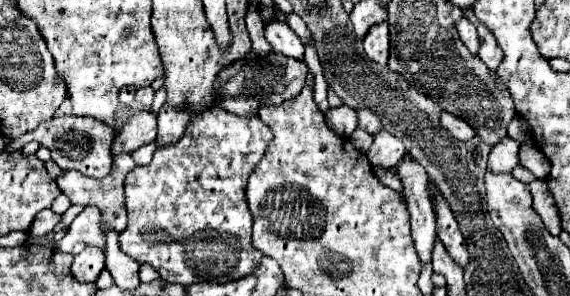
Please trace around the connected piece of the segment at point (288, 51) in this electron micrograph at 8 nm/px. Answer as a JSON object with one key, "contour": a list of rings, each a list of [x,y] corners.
{"contour":[[[273,22],[265,28],[265,38],[271,42],[271,46],[275,48],[275,52],[281,52],[283,56],[295,58],[295,60],[303,60],[305,48],[299,40],[299,36],[283,22]]]}

